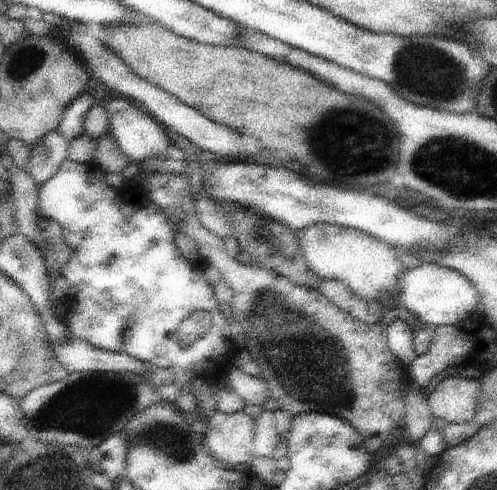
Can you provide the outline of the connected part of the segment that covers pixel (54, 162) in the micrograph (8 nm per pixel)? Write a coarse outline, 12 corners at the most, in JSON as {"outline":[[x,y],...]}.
{"outline":[[59,131],[32,144],[27,170],[38,186],[69,158]]}

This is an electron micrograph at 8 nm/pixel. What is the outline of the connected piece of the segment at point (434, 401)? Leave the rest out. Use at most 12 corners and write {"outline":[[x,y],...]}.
{"outline":[[446,377],[429,394],[433,416],[449,423],[476,418],[479,380]]}

